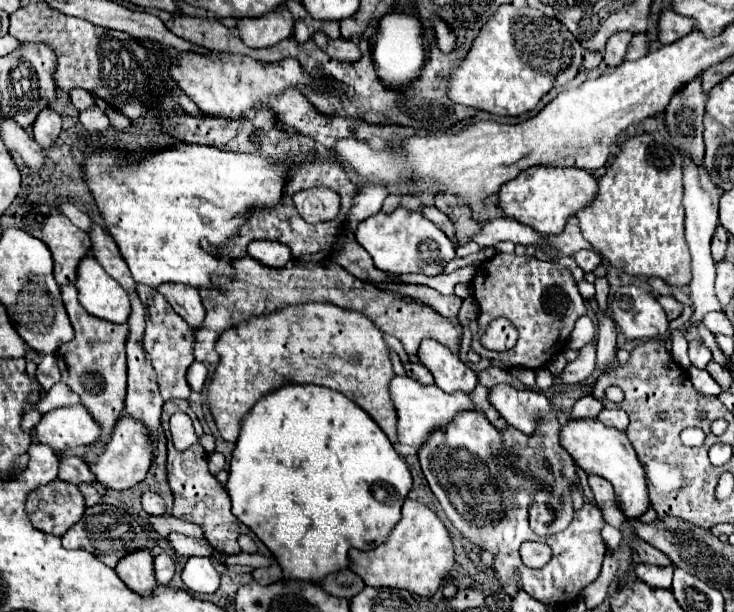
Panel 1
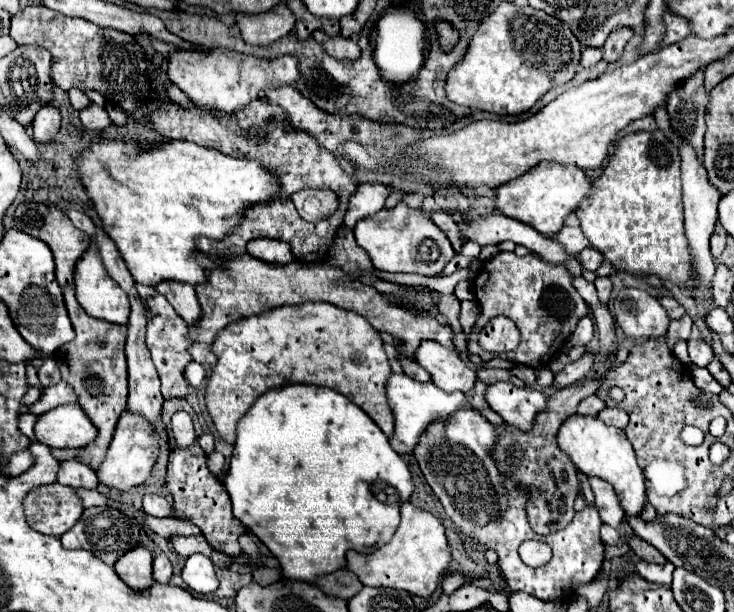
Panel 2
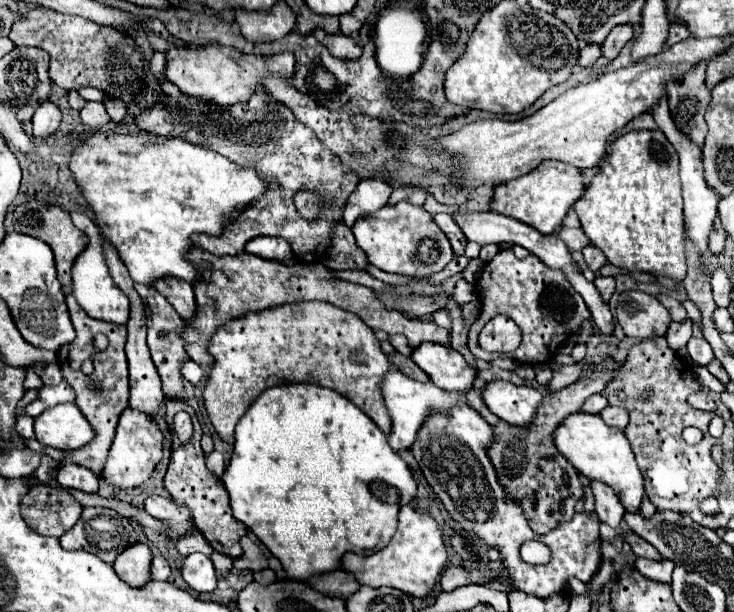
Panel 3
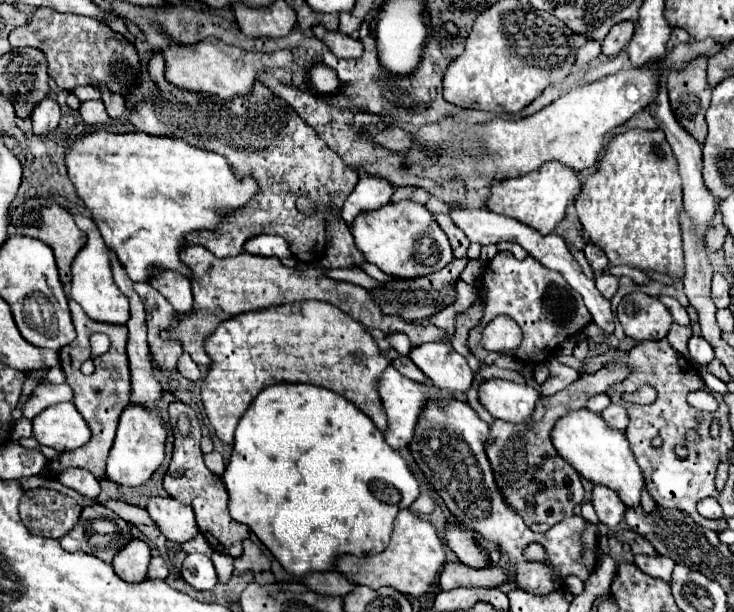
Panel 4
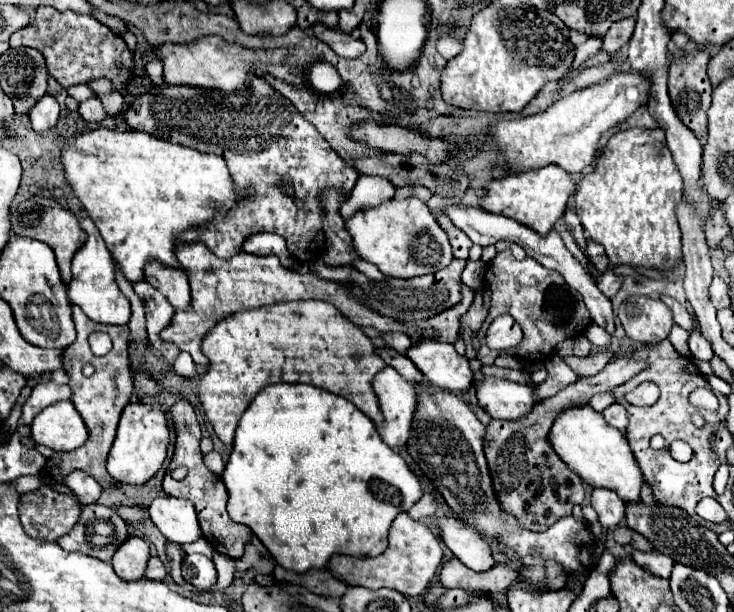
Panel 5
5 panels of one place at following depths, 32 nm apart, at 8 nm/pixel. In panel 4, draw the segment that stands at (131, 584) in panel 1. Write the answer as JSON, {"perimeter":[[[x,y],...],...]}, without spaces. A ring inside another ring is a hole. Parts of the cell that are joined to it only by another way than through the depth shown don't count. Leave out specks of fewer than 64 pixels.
{"perimeter":[[[130,540],[112,560],[114,572],[126,582],[142,582],[146,580],[148,564],[150,564],[150,546],[144,540]]]}

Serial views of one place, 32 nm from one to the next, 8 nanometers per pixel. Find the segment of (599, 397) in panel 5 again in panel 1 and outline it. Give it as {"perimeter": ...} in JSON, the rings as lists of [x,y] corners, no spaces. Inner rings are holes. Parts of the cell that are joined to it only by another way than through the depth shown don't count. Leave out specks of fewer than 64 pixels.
{"perimeter":[[[584,396],[572,410],[570,418],[596,418],[598,412],[602,410],[602,402],[596,400],[594,396]]]}

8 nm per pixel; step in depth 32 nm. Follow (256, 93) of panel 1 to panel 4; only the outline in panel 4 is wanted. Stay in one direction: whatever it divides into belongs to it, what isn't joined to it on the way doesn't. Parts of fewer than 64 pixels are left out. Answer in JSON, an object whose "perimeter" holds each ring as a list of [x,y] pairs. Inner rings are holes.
{"perimeter":[[[206,38],[194,46],[180,46],[170,44],[162,48],[162,56],[166,62],[164,76],[170,84],[178,88],[192,88],[194,92],[208,92],[216,94],[222,100],[230,100],[234,96],[244,96],[252,90],[254,80],[258,78],[262,66],[272,68],[290,68],[292,52],[290,50],[276,50],[276,52],[246,52],[238,46],[228,46],[218,38]]]}

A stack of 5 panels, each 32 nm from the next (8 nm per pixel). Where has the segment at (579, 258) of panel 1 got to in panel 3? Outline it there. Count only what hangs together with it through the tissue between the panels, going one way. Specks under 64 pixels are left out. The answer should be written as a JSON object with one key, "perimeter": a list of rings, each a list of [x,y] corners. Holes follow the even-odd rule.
{"perimeter":[[[588,244],[588,246],[582,250],[582,254],[584,254],[584,260],[586,260],[586,264],[590,266],[590,270],[592,270],[594,274],[598,274],[600,268],[606,264],[606,256],[602,254],[602,250],[596,248],[596,246],[592,246],[592,244]]]}

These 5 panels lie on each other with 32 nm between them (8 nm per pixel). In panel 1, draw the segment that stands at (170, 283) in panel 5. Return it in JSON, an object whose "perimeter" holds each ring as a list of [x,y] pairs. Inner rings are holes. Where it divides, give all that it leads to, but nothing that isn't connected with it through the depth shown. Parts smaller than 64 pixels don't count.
{"perimeter":[[[160,284],[156,290],[188,322],[190,328],[194,330],[200,328],[204,320],[204,306],[202,306],[202,300],[196,288],[186,286],[186,284]]]}

